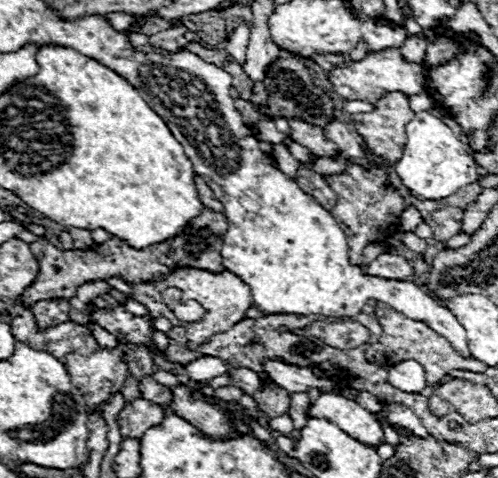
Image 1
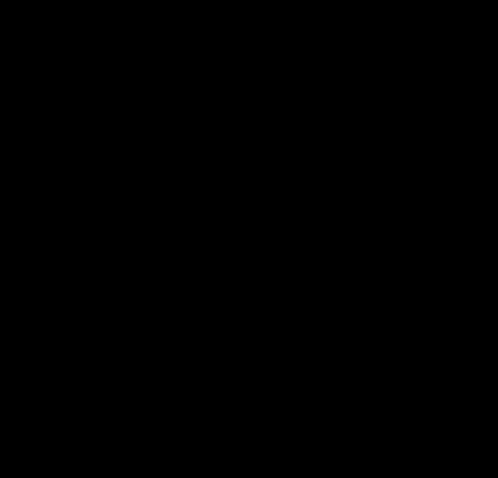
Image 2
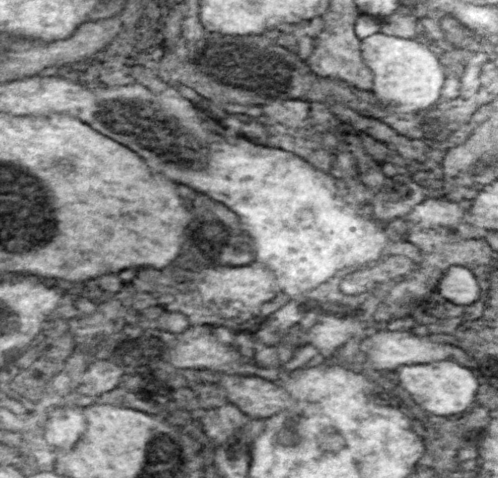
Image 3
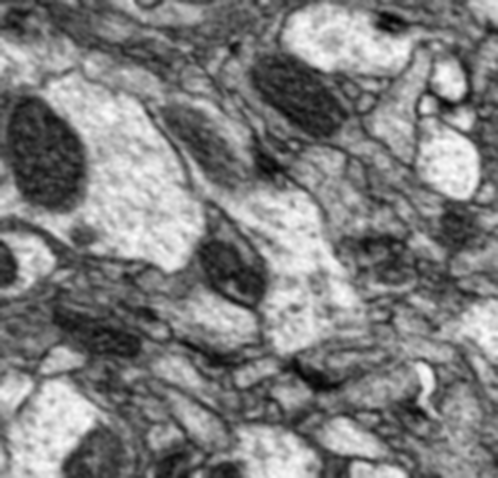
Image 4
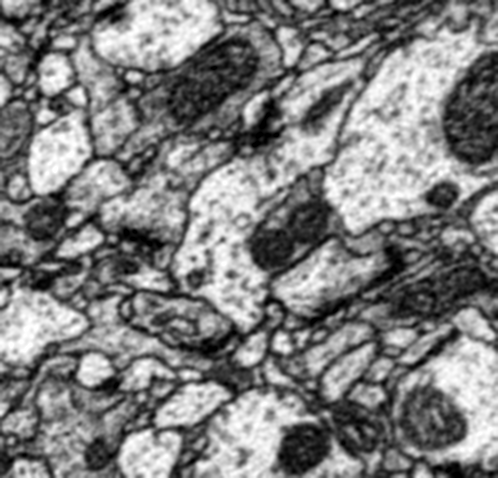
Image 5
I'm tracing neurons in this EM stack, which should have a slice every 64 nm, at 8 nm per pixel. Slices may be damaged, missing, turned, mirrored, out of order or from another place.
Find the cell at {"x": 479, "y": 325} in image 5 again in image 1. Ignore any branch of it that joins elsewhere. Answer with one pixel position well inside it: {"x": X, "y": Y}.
{"x": 48, "y": 313}

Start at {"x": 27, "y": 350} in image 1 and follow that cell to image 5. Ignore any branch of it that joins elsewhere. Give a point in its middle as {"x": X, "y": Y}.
{"x": 458, "y": 409}

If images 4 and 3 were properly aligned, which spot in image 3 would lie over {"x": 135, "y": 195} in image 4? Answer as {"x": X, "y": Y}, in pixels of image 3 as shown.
{"x": 103, "y": 204}

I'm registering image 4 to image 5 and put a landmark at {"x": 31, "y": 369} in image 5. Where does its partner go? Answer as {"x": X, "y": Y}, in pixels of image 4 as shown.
{"x": 481, "y": 376}

